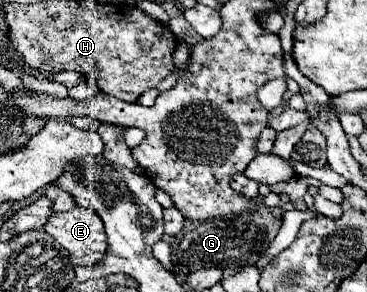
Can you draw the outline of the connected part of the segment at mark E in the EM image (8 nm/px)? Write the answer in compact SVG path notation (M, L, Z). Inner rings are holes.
M74 207L66 213L52 213L44 231L50 233L70 253L72 265L96 265L106 253L106 233L102 219L94 211Z

